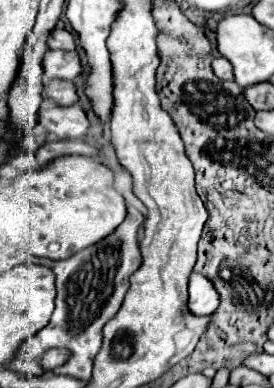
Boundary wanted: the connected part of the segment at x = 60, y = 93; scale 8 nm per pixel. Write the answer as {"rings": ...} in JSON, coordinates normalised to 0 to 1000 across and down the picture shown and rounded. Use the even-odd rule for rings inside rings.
{"rings":[[[186,206],[164,227],[164,242],[208,273],[259,273],[288,258],[274,216],[252,211],[252,206]]]}

